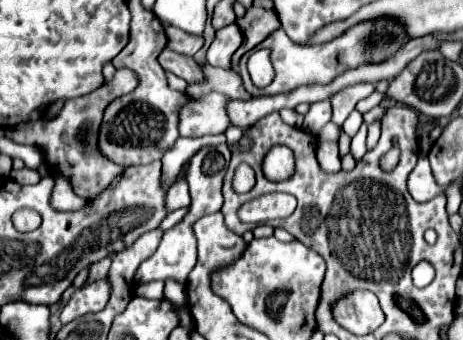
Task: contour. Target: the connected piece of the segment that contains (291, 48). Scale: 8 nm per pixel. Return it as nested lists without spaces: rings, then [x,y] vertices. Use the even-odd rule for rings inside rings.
[[[370,19],[368,23],[358,23],[356,27],[350,27],[348,31],[344,31],[344,35],[340,35],[340,39],[336,39],[336,41],[332,41],[332,43],[322,43],[320,47],[308,47],[308,45],[296,45],[296,43],[292,43],[290,39],[288,39],[288,35],[282,31],[282,29],[276,29],[272,35],[268,35],[262,43],[257,45],[254,49],[248,51],[244,54],[244,57],[240,59],[240,75],[242,75],[242,79],[244,79],[244,87],[246,87],[246,91],[250,91],[252,95],[278,95],[278,93],[284,93],[284,91],[292,91],[292,89],[296,89],[296,87],[300,87],[300,85],[310,85],[310,83],[332,83],[332,79],[336,79],[336,75],[342,75],[344,71],[348,71],[348,69],[352,69],[352,67],[360,67],[360,65],[364,65],[364,63],[380,63],[380,59],[388,59],[388,55],[394,55],[394,51],[396,49],[400,49],[404,43],[408,43],[410,39],[408,39],[408,33],[404,31],[404,27],[400,27],[400,23],[392,23],[392,19]],[[269,48],[272,49],[272,55],[270,55],[270,59],[272,59],[272,63],[274,63],[274,69],[276,69],[276,77],[274,77],[274,81],[268,85],[268,87],[264,87],[264,89],[258,89],[254,83],[252,83],[252,79],[250,79],[250,75],[248,75],[248,69],[246,69],[246,59],[252,54],[252,51],[256,51],[256,49]]]

